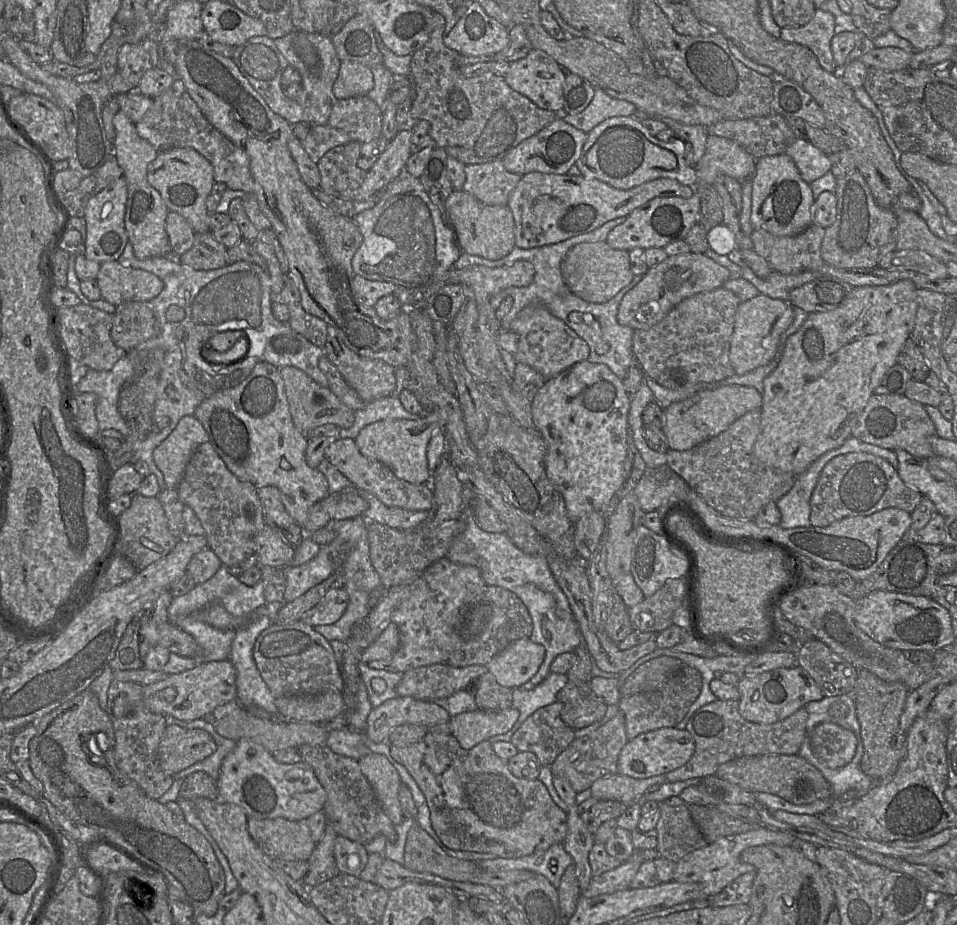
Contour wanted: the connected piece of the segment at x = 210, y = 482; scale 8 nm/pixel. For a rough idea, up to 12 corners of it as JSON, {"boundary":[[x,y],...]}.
{"boundary":[[208,441],[177,487],[230,567],[256,553],[258,489]]}

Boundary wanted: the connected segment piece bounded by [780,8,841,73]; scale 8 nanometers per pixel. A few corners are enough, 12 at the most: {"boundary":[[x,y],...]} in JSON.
{"boundary":[[819,8],[780,39],[806,46],[824,70],[838,73],[831,50],[834,15]]}

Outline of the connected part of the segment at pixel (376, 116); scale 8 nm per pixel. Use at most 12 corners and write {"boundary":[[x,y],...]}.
{"boundary":[[368,96],[340,99],[327,125],[367,143],[383,111]]}

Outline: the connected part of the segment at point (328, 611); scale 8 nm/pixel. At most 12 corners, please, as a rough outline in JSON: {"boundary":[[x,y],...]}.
{"boundary":[[331,590],[301,620],[312,627],[334,624],[349,595]]}

